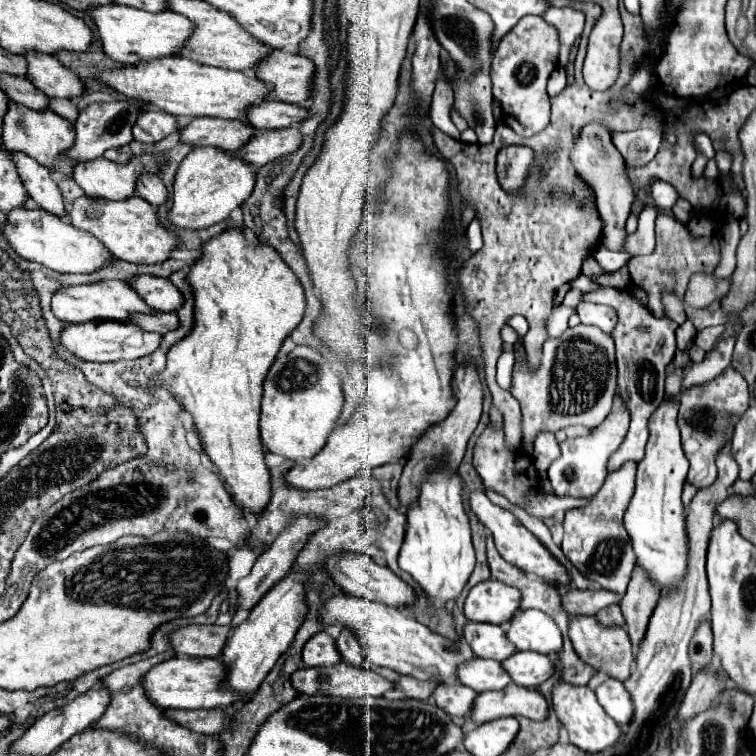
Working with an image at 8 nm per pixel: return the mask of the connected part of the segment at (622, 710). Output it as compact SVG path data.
M606 678L598 688L596 696L600 706L608 712L610 718L614 718L620 726L626 726L634 716L634 706L628 690L624 688L624 682L616 678Z

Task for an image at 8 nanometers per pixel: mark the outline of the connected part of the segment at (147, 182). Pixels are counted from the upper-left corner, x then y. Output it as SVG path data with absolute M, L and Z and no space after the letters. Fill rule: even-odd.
M144 174L140 178L138 194L140 194L140 198L144 198L146 202L150 202L154 206L162 206L168 200L168 190L156 174Z

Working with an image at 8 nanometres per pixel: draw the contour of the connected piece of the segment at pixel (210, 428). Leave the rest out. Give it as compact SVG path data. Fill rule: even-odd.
M226 230L222 234L218 234L216 238L208 240L204 246L202 246L202 258L192 266L190 274L188 274L188 282L190 286L194 288L194 298L196 298L196 324L194 324L194 330L188 338L180 340L178 344L174 344L168 352L168 362L166 362L166 368L160 372L160 374L154 374L148 382L148 392L154 392L156 388L164 388L168 390L178 402L180 406L192 416L192 422L194 422L194 428L200 436L200 442L202 442L202 450L206 452L206 456L210 458L212 466L218 470L218 474L222 476L222 480L226 482L228 486L228 492L232 496L232 502L240 508L240 514L242 516L260 516L268 502L270 502L270 470L264 462L264 446L260 442L260 434L258 434L258 414L260 414L260 400L262 400L262 384L264 384L264 378L284 342L284 338L300 324L300 318L304 316L304 290L298 282L298 278L292 274L292 270L288 270L288 266L284 266L284 262L280 262L280 258L276 258L276 254L272 254L272 250L264 250L264 246L260 246L260 242L256 244L250 244L244 236L242 230Z

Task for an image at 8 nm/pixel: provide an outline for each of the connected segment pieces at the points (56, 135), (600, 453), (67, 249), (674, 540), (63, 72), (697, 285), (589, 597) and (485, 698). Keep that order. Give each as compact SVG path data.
M10 102L10 110L4 116L4 146L10 152L24 152L30 158L34 158L38 164L46 166L48 170L64 174L64 176L72 176L74 166L76 166L76 162L60 158L66 150L72 148L74 134L76 134L74 124L64 120L62 116L58 116L52 110L36 112L36 110L28 110L26 106Z
M616 396L608 418L600 426L596 426L588 436L568 438L568 440L560 442L560 458L556 458L548 468L548 478L552 482L556 496L590 498L600 490L600 486L604 484L606 474L608 474L608 468L606 468L608 458L622 444L624 434L628 432L628 422L630 422L630 414L628 414L626 406L620 402L620 398Z
M12 210L8 214L8 224L2 228L10 246L24 258L32 262L40 262L56 272L72 272L72 274L92 274L116 258L108 252L108 248L96 240L92 234L74 228L70 222L48 214L46 210Z
M678 396L664 398L664 402L654 410L648 422L650 438L646 444L646 454L637 464L635 491L624 514L626 530L632 538L632 546L638 564L658 582L660 588L680 582L686 574L686 526L684 526L684 506L680 500L682 484L688 474L688 460L680 446L678 418Z
M26 54L28 78L50 98L80 98L86 94L86 86L78 74L68 70L58 58L46 54Z
M696 274L688 286L684 302L694 308L708 308L730 290L730 280L716 280L712 274Z
M570 590L566 592L564 600L562 600L562 606L564 610L568 612L568 616L574 616L574 614L584 614L584 616L594 616L598 610L614 604L614 602L620 602L622 594L614 594L614 592L608 592L608 590Z
M508 684L504 690L482 692L474 700L472 720L478 724L506 718L506 716L524 716L530 720L546 720L548 718L548 702L546 698L532 688L524 688L518 684Z

